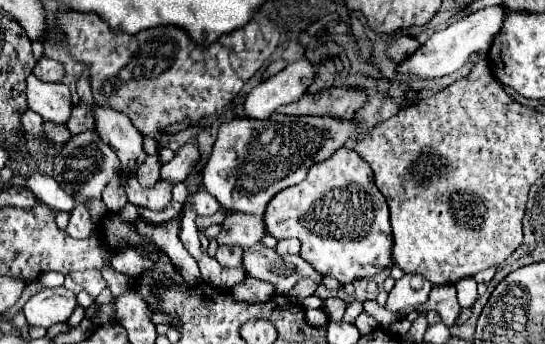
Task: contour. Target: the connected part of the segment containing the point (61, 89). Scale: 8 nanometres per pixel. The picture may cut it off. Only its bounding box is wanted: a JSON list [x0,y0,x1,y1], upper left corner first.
[25,74,73,124]

